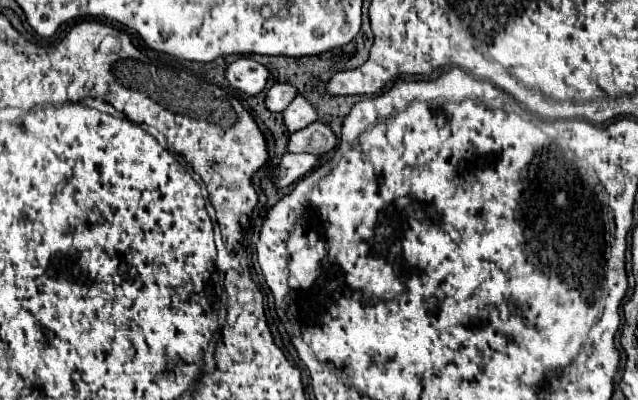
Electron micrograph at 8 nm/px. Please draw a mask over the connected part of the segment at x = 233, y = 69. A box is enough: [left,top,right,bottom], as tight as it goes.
[226,58,268,94]

